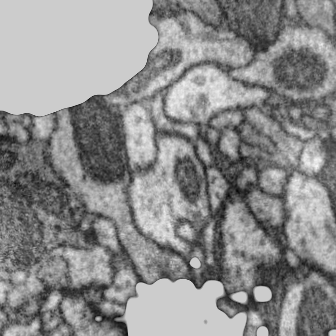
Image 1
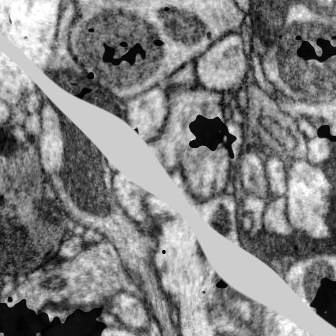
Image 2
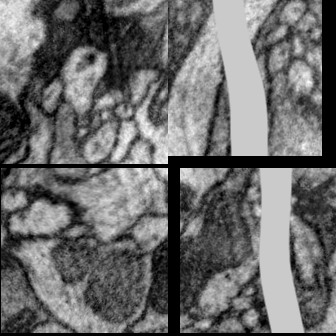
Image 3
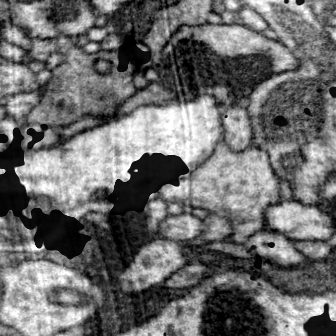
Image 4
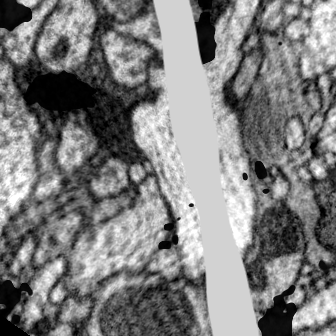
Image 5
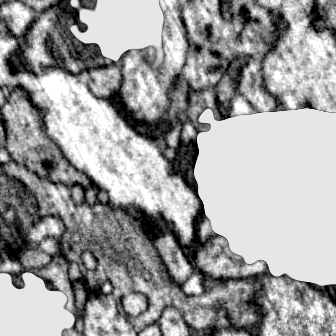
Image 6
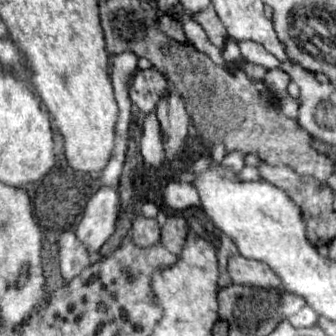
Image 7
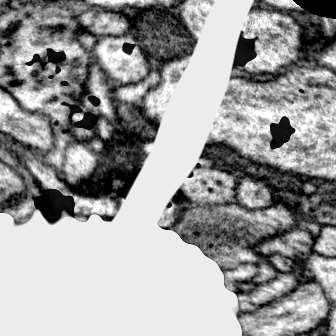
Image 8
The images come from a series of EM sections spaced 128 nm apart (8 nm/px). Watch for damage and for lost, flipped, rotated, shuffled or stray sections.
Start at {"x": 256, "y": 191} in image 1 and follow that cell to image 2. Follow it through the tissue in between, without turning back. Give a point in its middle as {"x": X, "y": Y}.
{"x": 251, "y": 168}

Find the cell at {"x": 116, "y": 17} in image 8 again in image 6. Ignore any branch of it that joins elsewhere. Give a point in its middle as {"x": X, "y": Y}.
{"x": 251, "y": 84}

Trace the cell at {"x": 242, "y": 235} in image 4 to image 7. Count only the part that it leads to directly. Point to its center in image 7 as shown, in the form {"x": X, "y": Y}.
{"x": 186, "y": 291}

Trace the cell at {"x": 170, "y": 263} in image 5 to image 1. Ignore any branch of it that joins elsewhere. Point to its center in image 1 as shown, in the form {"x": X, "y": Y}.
{"x": 139, "y": 134}

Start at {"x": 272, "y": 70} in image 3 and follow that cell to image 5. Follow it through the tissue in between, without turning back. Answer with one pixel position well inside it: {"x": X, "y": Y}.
{"x": 240, "y": 85}

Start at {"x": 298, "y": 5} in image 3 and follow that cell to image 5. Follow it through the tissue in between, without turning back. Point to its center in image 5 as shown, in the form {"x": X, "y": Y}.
{"x": 272, "y": 18}

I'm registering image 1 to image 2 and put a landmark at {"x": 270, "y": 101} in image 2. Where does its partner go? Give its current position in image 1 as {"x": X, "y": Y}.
{"x": 251, "y": 112}

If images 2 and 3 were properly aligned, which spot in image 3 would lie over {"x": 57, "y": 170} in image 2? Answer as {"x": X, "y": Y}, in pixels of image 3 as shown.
{"x": 230, "y": 259}

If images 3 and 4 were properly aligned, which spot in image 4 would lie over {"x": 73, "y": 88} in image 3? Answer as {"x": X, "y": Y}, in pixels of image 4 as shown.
{"x": 149, "y": 277}

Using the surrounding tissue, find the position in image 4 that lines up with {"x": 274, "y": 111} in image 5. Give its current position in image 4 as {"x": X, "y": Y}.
{"x": 87, "y": 97}

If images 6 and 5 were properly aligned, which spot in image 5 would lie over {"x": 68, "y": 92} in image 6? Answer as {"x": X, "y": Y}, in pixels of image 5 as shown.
{"x": 198, "y": 283}

